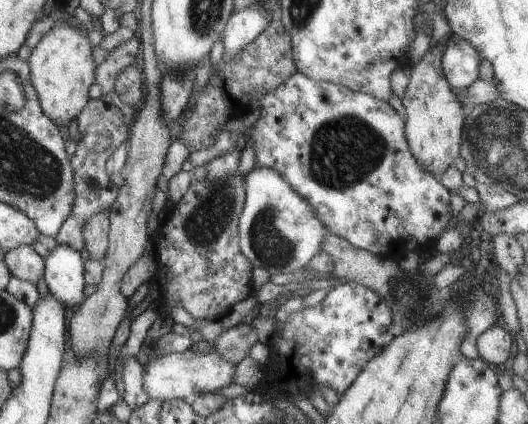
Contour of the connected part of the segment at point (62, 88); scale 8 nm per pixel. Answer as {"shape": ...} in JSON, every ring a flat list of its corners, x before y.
{"shape":[[58,21,30,51,27,58,30,81,42,112,56,126,67,126,71,120,75,120,90,100,88,89,95,80,95,67,90,50,92,46,87,34,83,35,76,27]]}

